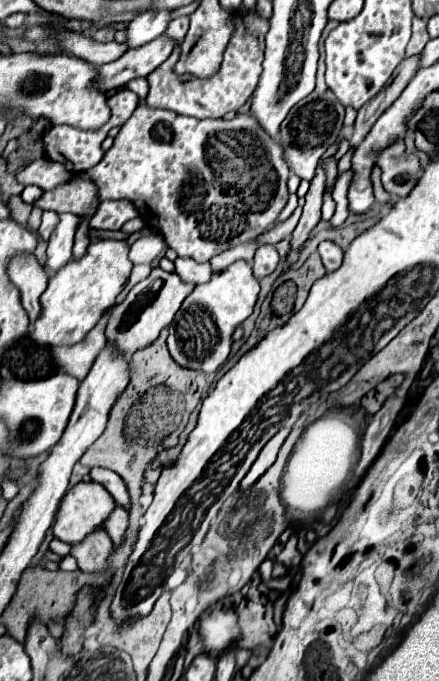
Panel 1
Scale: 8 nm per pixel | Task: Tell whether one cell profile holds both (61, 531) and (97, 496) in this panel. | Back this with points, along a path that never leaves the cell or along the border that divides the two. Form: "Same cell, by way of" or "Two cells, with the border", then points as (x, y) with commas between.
Same cell, by way of (59, 528)

